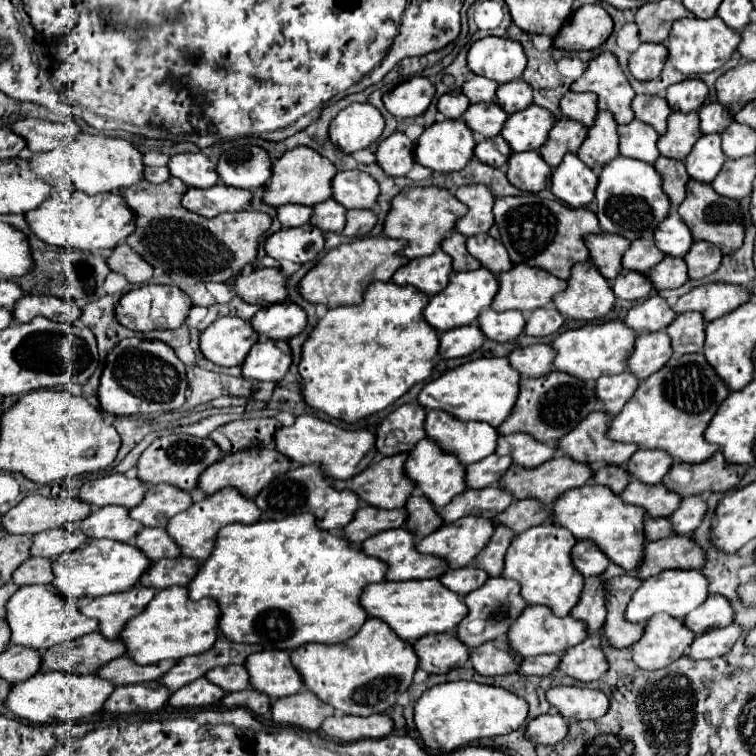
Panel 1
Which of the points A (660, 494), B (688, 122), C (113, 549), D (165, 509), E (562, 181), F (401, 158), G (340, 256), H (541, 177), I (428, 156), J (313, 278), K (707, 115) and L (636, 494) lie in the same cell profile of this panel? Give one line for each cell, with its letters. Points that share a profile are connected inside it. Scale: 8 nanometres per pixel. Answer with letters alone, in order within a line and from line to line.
A L
B
C
D
E
F
G J
H
I
K

